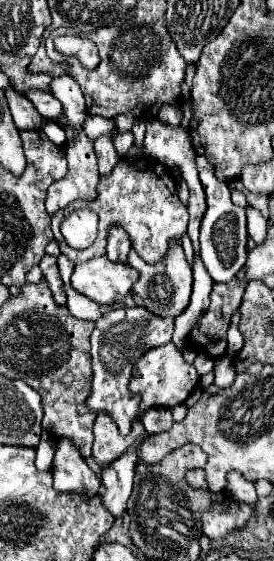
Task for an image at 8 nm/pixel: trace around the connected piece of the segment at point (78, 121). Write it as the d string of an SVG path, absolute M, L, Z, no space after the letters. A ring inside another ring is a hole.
M62 74L58 78L54 78L50 82L50 92L54 98L58 98L64 106L64 114L68 116L68 122L72 124L68 130L66 130L66 136L72 138L72 128L82 128L84 124L84 118L86 118L86 104L84 104L84 96L80 92L80 88L76 86L76 82L68 76L68 74Z

